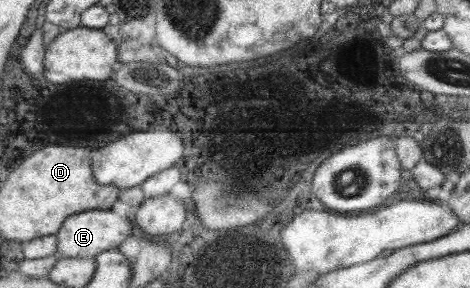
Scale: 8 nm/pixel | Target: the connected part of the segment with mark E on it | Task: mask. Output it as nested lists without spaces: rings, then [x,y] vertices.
[[[95,209],[67,217],[61,231],[57,234],[59,237],[57,256],[59,258],[95,259],[107,250],[120,249],[123,242],[131,237],[131,230],[133,230],[133,224],[129,222],[129,218],[119,216],[112,210]]]

